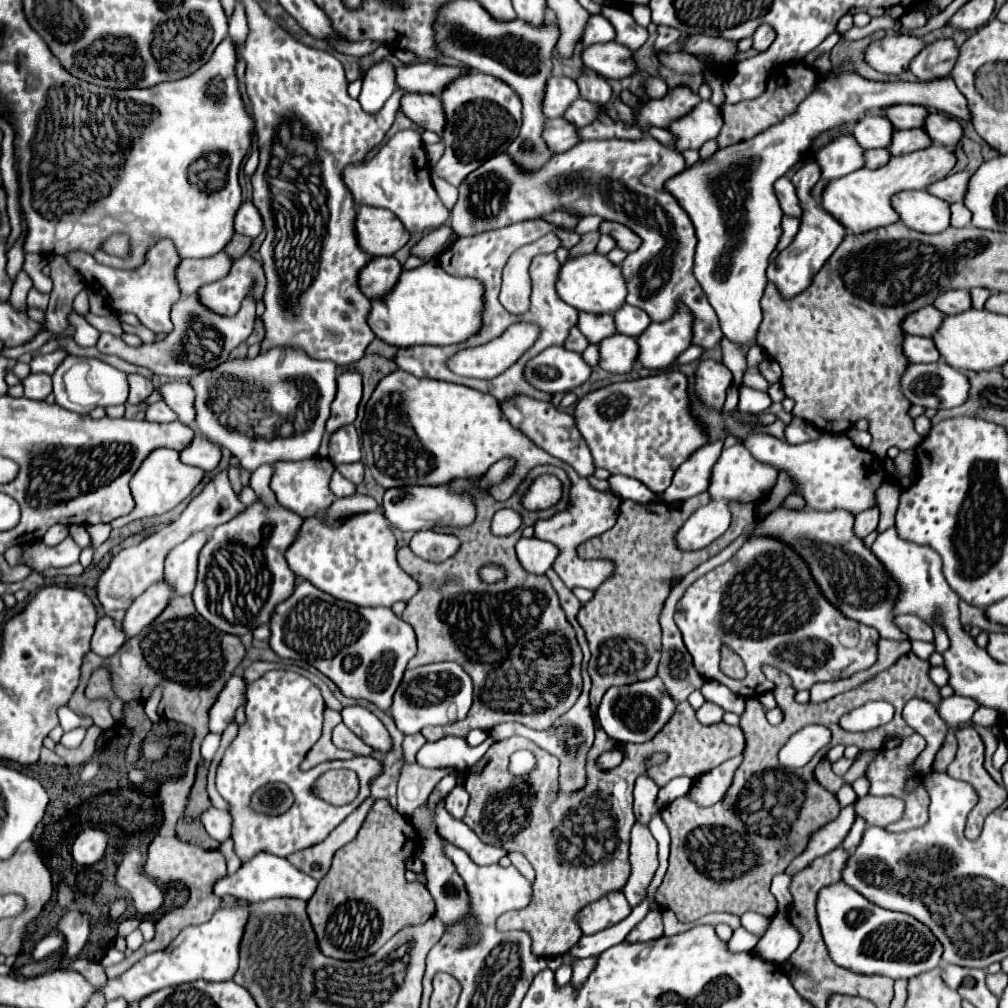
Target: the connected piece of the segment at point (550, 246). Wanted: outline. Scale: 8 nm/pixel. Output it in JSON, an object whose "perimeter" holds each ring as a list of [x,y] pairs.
{"perimeter":[[[554,234],[542,236],[538,242],[526,244],[518,248],[510,256],[503,270],[502,285],[499,300],[510,312],[526,312],[530,307],[531,279],[529,275],[530,262],[536,254],[556,252],[560,240]]]}

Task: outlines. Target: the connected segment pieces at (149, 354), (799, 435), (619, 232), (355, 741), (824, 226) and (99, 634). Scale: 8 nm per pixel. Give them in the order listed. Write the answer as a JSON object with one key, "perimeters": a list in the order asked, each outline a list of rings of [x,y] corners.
{"perimeters":[[[[249,293],[243,300],[243,307],[239,309],[234,318],[222,318],[222,316],[210,314],[210,310],[202,310],[202,306],[198,306],[198,300],[192,294],[192,296],[180,298],[174,304],[174,310],[172,310],[174,330],[160,342],[132,348],[132,346],[126,346],[120,338],[116,338],[112,334],[102,334],[96,348],[102,354],[116,354],[116,356],[124,358],[126,362],[144,366],[160,376],[168,376],[174,380],[188,378],[188,376],[198,374],[200,370],[222,364],[230,356],[230,352],[252,334],[255,318],[256,304],[252,293]]],[[[794,418],[792,424],[788,424],[788,428],[786,428],[786,440],[790,444],[800,444],[806,440],[814,440],[818,436],[820,436],[820,432],[814,426],[810,426],[810,422],[802,422],[798,418]]],[[[608,220],[602,222],[600,224],[600,232],[602,234],[610,234],[616,240],[618,248],[622,248],[626,252],[634,252],[642,244],[642,240],[630,228],[626,228],[624,224],[618,224],[618,222],[608,222]]],[[[338,724],[332,732],[332,742],[336,748],[342,750],[350,750],[356,756],[370,756],[374,750],[370,746],[366,746],[358,736],[354,736],[354,732],[350,732],[344,724]]],[[[814,158],[806,160],[806,164],[802,164],[790,176],[794,186],[798,186],[798,194],[802,196],[802,208],[804,208],[802,224],[800,224],[800,230],[798,230],[794,242],[786,250],[782,250],[778,254],[778,258],[774,262],[770,262],[770,266],[766,270],[768,280],[778,288],[778,292],[784,300],[792,300],[794,296],[802,294],[812,284],[812,278],[818,274],[818,270],[824,266],[824,262],[832,256],[832,252],[838,248],[838,244],[842,242],[842,238],[846,234],[842,224],[836,222],[828,212],[818,208],[818,204],[812,200],[810,190],[818,182],[818,178],[820,178],[820,166]]],[[[102,618],[96,624],[94,636],[92,636],[92,652],[102,656],[102,658],[110,658],[122,644],[126,642],[122,630],[118,630],[118,626],[114,626],[114,622],[110,618]]]]}

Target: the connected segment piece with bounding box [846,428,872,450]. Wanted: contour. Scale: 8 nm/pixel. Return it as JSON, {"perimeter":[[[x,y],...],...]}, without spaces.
{"perimeter":[[[852,428],[852,430],[848,430],[846,434],[850,434],[850,438],[852,438],[852,442],[858,446],[858,448],[868,448],[870,446],[870,442],[872,442],[872,438],[870,438],[870,432],[862,432],[862,430],[856,430],[856,428]]]}

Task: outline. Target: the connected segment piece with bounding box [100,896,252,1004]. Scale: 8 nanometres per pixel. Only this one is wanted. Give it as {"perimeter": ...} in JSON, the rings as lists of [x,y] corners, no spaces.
{"perimeter":[[[224,896],[222,906],[214,912],[212,920],[200,924],[200,926],[188,926],[180,932],[180,936],[168,946],[168,950],[160,950],[154,954],[148,954],[140,962],[136,962],[128,972],[124,972],[118,978],[108,980],[102,986],[102,994],[108,1000],[114,998],[126,998],[126,1002],[140,1002],[142,998],[150,996],[152,992],[158,992],[168,986],[178,986],[194,980],[210,980],[210,982],[224,982],[232,980],[238,972],[240,962],[240,942],[246,928],[246,922],[250,918],[250,906],[252,902],[240,900],[236,896]]]}

